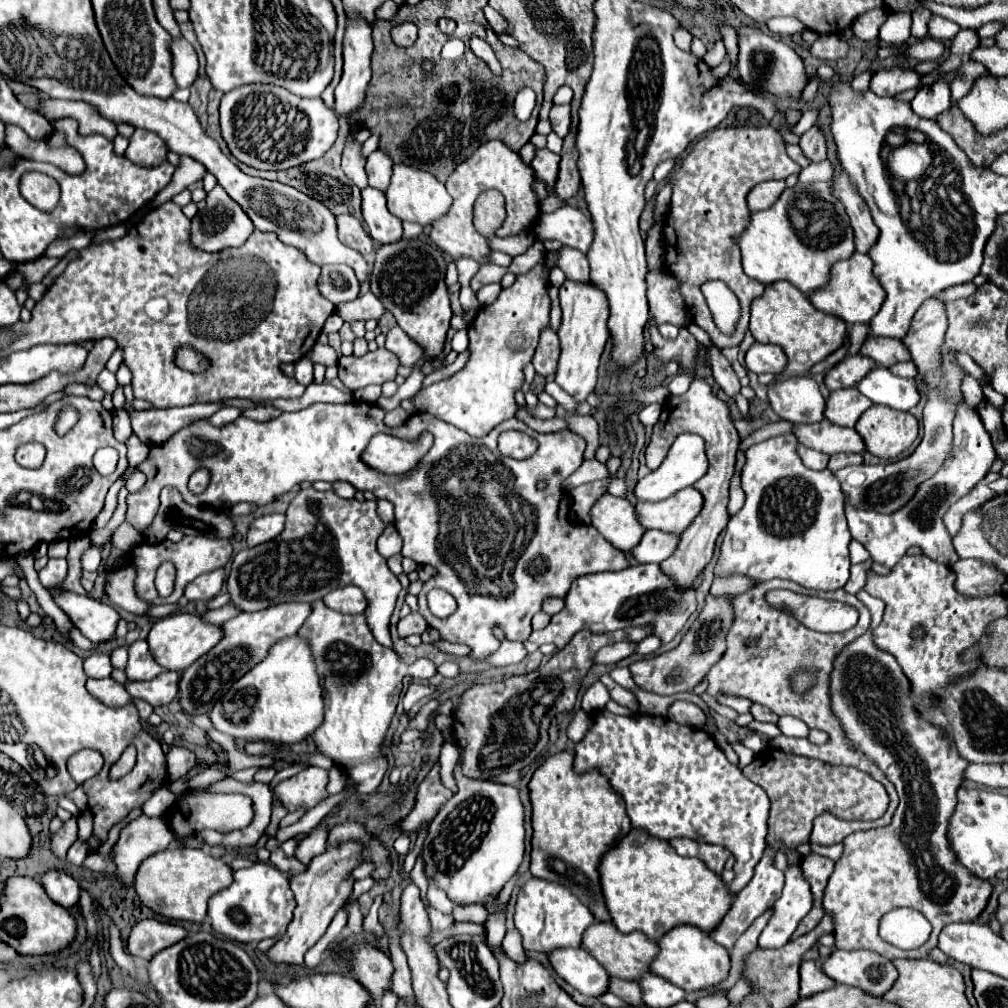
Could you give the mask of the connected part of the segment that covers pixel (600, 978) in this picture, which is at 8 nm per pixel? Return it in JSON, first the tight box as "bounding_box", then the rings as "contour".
{"bounding_box":[549,946,609,996],"contour":[[[581,946],[577,948],[555,948],[551,950],[549,962],[555,970],[555,974],[571,984],[575,990],[579,990],[585,996],[601,996],[607,992],[607,980],[609,974],[605,968]]]}

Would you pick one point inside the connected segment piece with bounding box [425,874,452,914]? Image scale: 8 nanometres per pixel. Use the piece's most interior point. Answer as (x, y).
(437, 898)

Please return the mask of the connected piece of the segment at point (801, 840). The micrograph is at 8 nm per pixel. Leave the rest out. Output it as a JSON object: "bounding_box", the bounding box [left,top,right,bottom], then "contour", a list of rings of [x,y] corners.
{"bounding_box":[743,746,889,852],"contour":[[[773,746],[755,754],[753,762],[743,768],[743,774],[761,786],[771,800],[767,820],[769,832],[765,840],[777,852],[783,848],[795,850],[799,844],[807,844],[813,820],[819,814],[831,812],[841,820],[877,820],[885,814],[889,804],[883,784],[865,772],[849,766],[833,766],[815,758],[803,758]]]}

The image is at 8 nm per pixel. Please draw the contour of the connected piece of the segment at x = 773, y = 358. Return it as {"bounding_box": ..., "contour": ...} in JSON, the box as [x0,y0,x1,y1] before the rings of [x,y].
{"bounding_box":[745,342,787,374],"contour":[[[755,342],[745,354],[745,364],[755,374],[763,374],[763,372],[779,374],[779,372],[783,372],[783,368],[787,364],[787,356],[783,354],[783,350],[779,346]]]}

